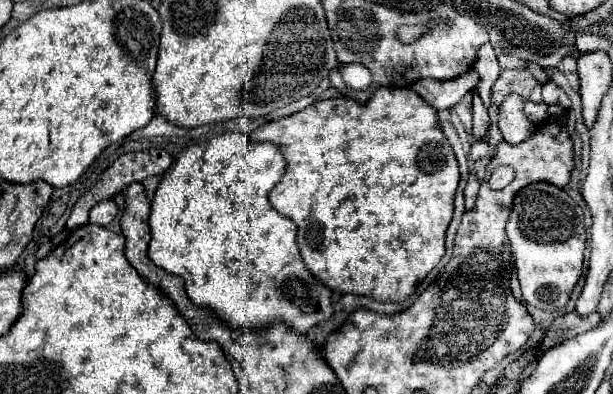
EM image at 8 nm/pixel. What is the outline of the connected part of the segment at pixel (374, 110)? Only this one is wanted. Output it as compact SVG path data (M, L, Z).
M379 87L367 103L357 103L355 99L349 99L343 95L335 97L335 99L317 101L317 103L313 103L313 105L305 107L303 111L297 111L289 117L267 122L267 125L255 129L249 137L253 141L271 141L285 155L285 159L287 159L285 175L269 191L269 201L279 213L283 213L295 221L295 225L299 229L297 243L299 243L299 249L301 249L307 269L317 279L321 279L321 283L325 283L331 291L367 295L367 297L375 297L379 301L401 301L415 291L415 285L421 279L425 279L427 273L445 255L445 231L447 231L449 221L453 217L453 199L455 199L455 189L457 189L457 159L455 159L451 143L447 141L445 133L439 127L437 111L431 105L427 105L411 87L405 87L405 89L403 87L401 89Z

